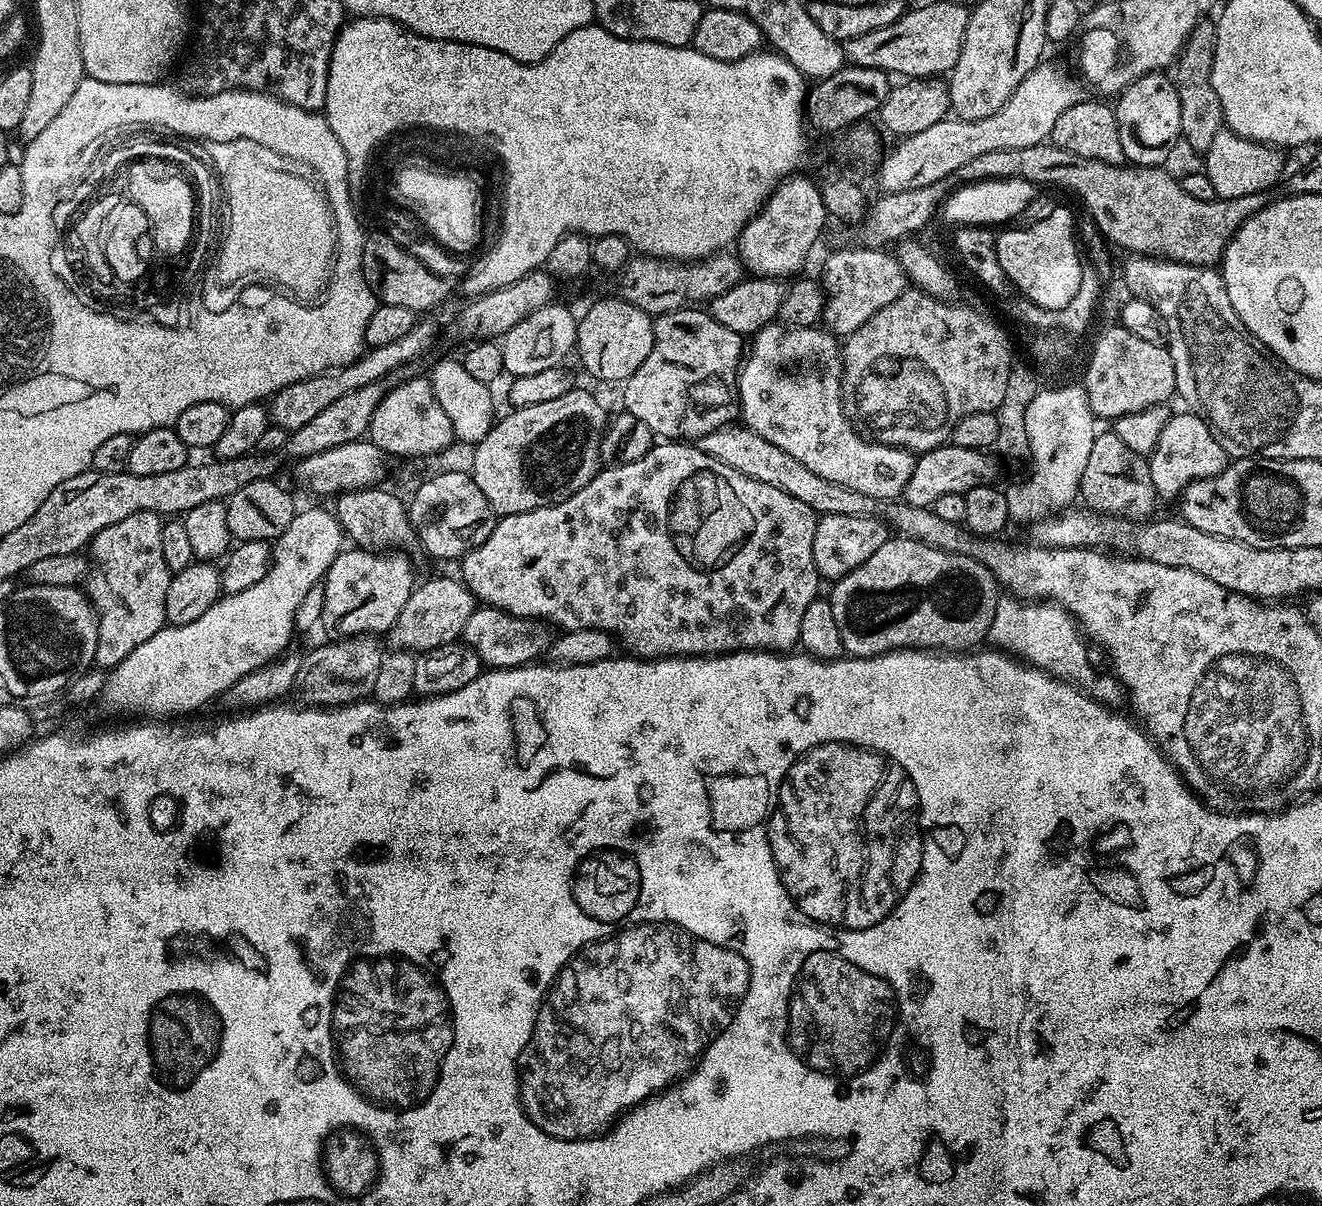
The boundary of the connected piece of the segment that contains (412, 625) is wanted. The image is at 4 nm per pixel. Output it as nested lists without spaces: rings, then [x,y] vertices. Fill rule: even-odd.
[[[436,576],[433,580],[424,580],[415,585],[406,598],[406,606],[402,606],[402,614],[394,622],[390,637],[397,649],[411,650],[419,654],[434,646],[450,644],[461,639],[466,618],[478,606],[476,596],[459,578],[451,580],[448,576]]]

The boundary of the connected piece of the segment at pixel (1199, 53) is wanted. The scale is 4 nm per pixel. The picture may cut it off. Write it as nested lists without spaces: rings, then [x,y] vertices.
[[[1205,18],[1194,26],[1186,38],[1184,48],[1180,51],[1174,65],[1174,83],[1178,90],[1178,106],[1182,106],[1180,118],[1180,140],[1188,143],[1197,154],[1210,150],[1210,142],[1224,127],[1222,106],[1218,94],[1214,94],[1212,85],[1212,63],[1216,45],[1216,26],[1211,19]]]

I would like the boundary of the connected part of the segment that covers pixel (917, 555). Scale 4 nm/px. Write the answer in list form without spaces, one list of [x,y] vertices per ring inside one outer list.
[[[890,538],[866,562],[859,564],[850,574],[840,577],[831,585],[830,599],[834,610],[834,619],[838,630],[842,634],[842,646],[848,656],[880,656],[883,652],[892,652],[896,648],[922,648],[925,650],[947,650],[957,654],[965,650],[972,650],[981,639],[987,637],[990,630],[990,622],[994,622],[994,610],[1002,599],[1001,589],[996,583],[996,576],[982,562],[978,562],[973,556],[963,556],[960,552],[947,552],[941,548],[935,548],[929,544],[923,544],[917,540],[905,540],[903,538]]]

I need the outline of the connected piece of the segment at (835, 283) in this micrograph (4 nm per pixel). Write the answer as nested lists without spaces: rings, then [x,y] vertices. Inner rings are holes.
[[[859,246],[832,252],[824,260],[824,315],[822,324],[837,338],[847,338],[862,322],[874,318],[882,306],[906,291],[906,277],[891,251]]]

